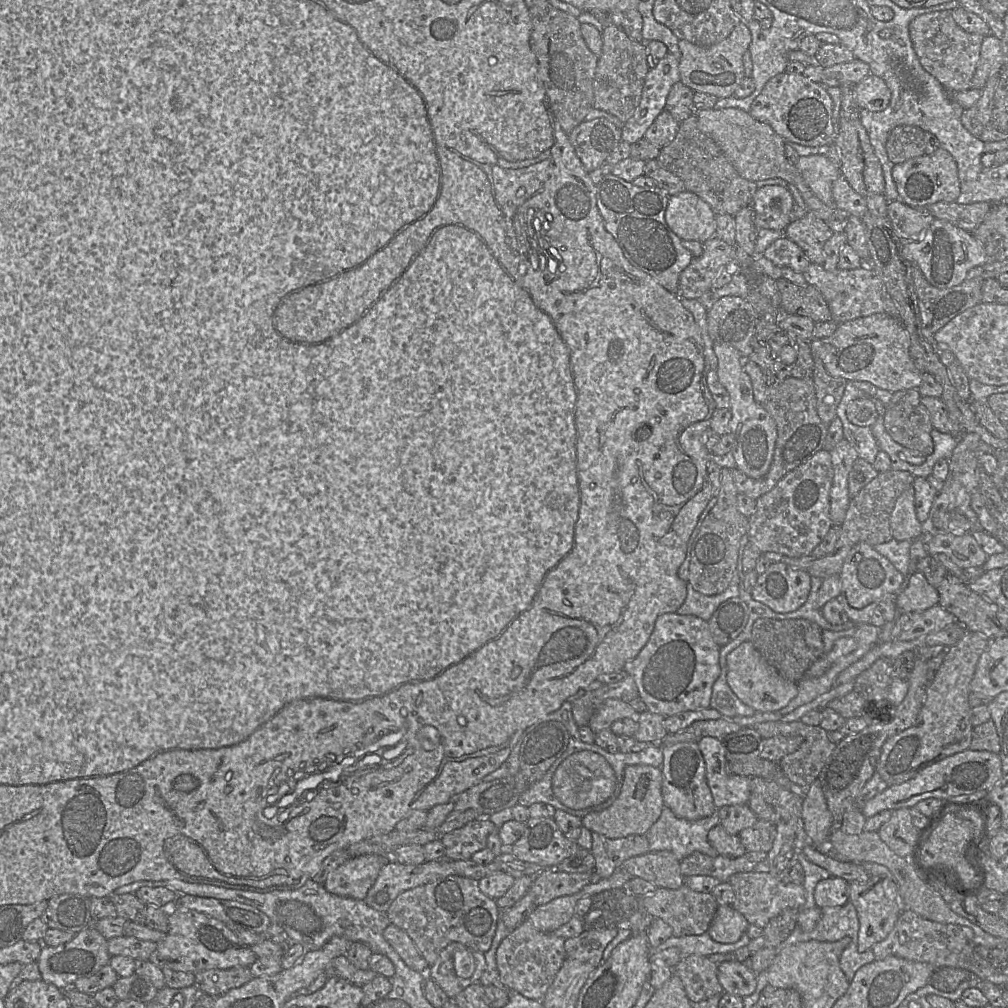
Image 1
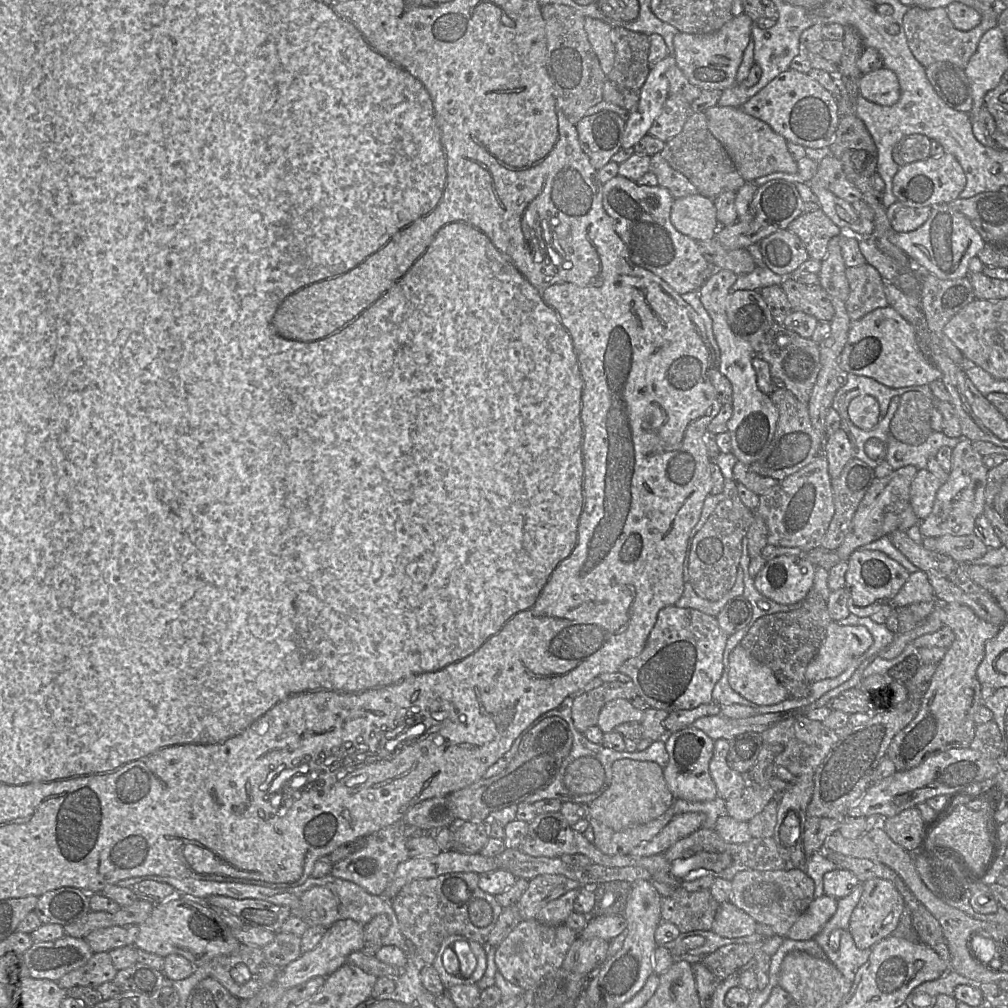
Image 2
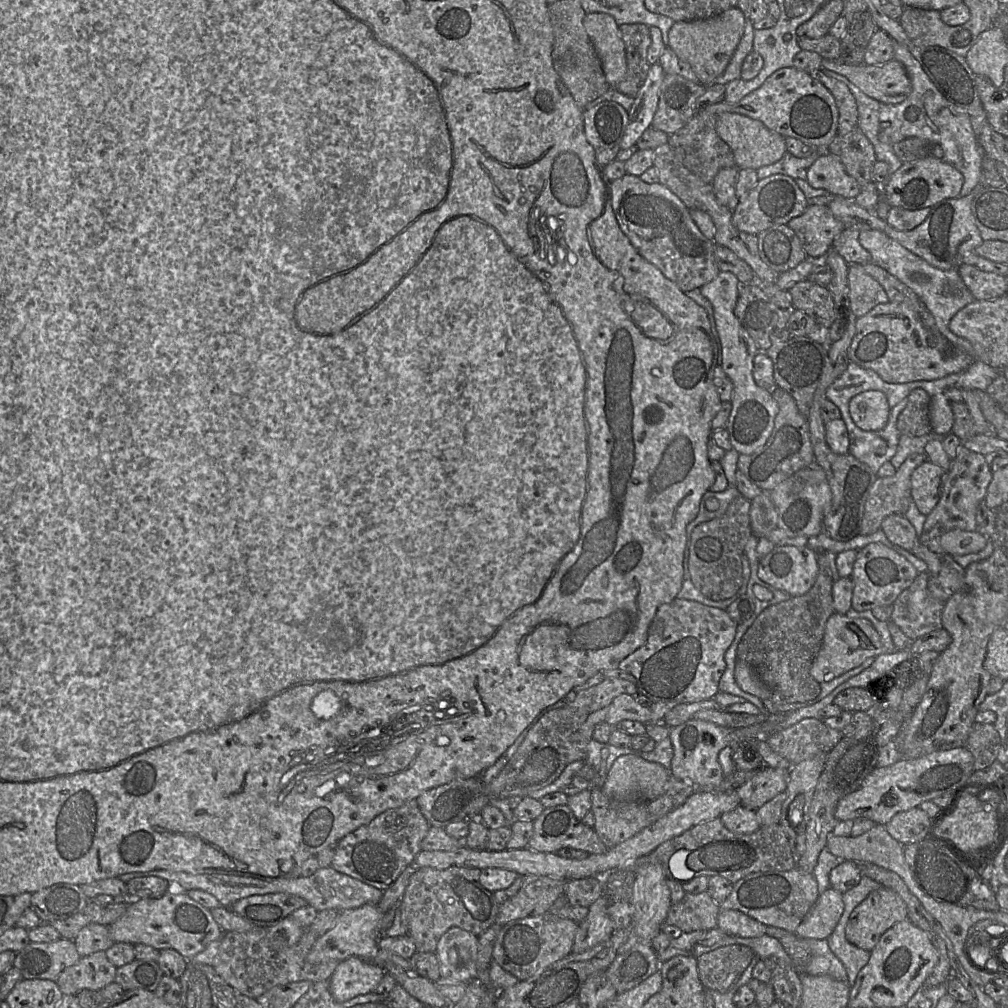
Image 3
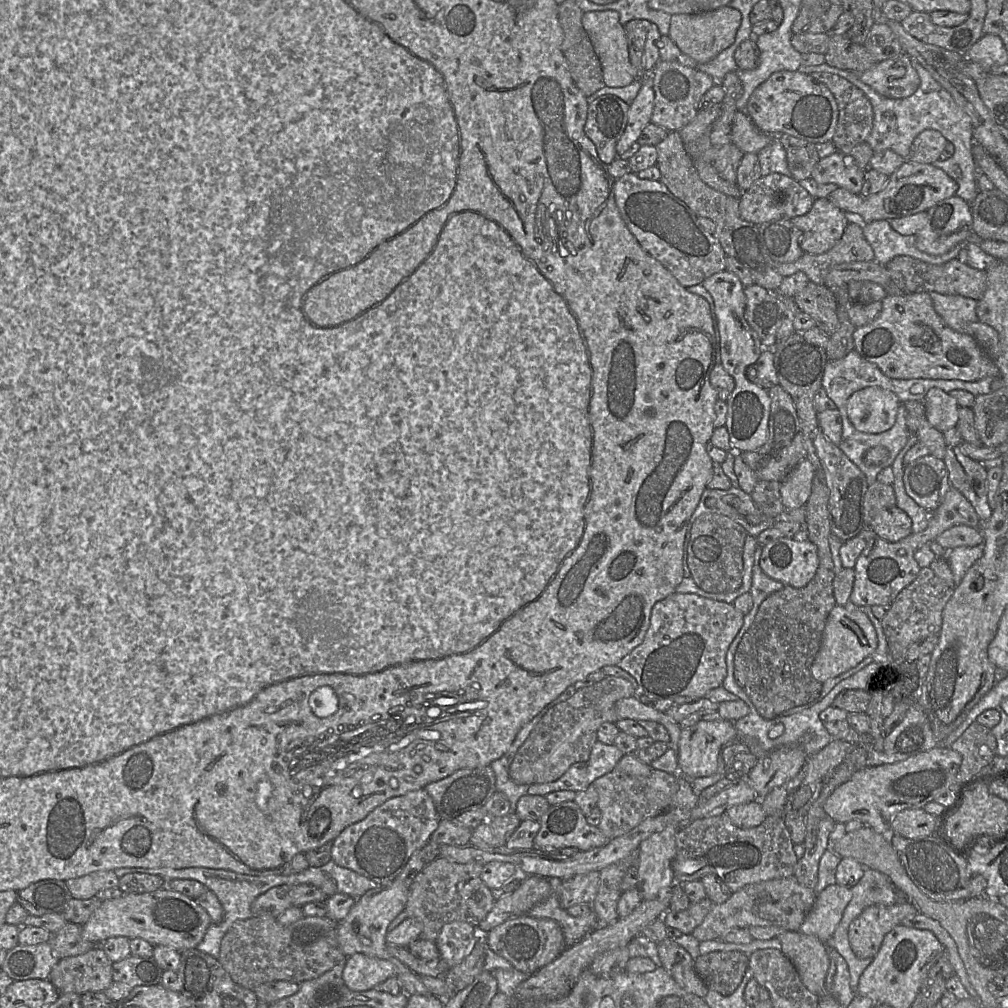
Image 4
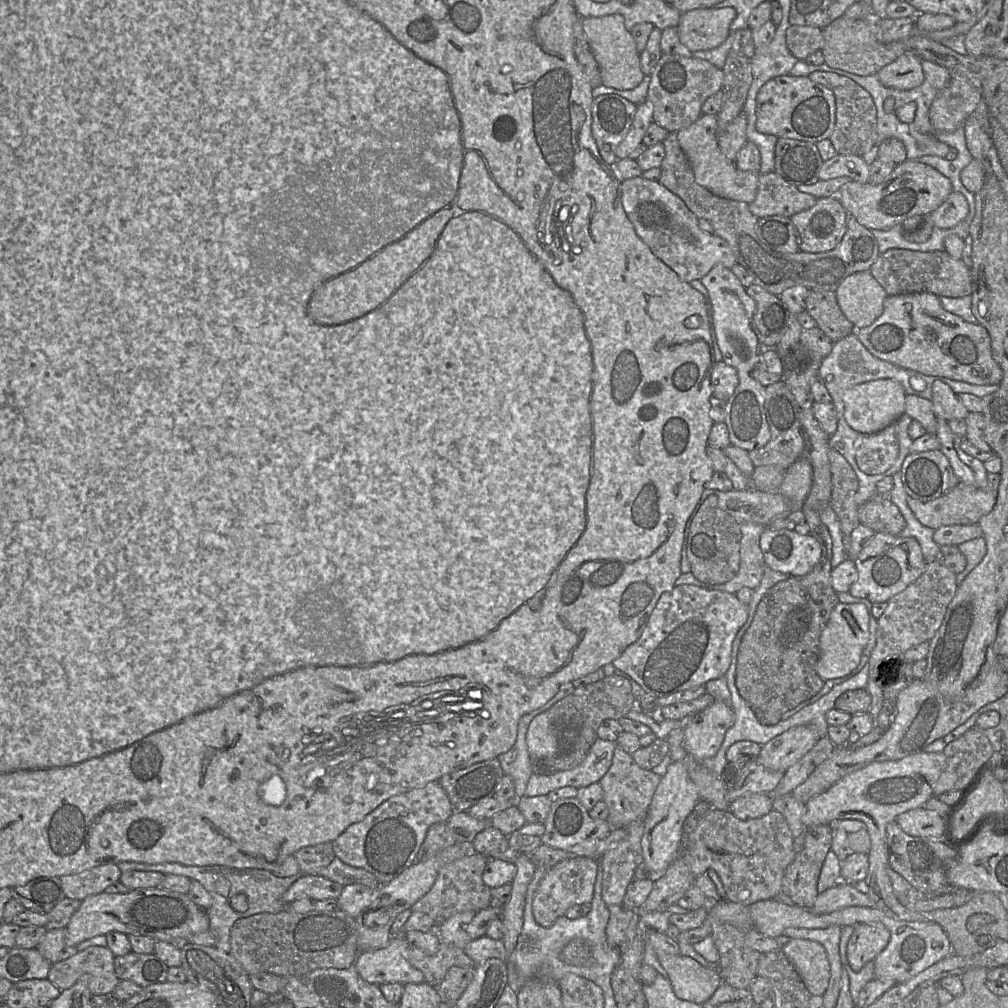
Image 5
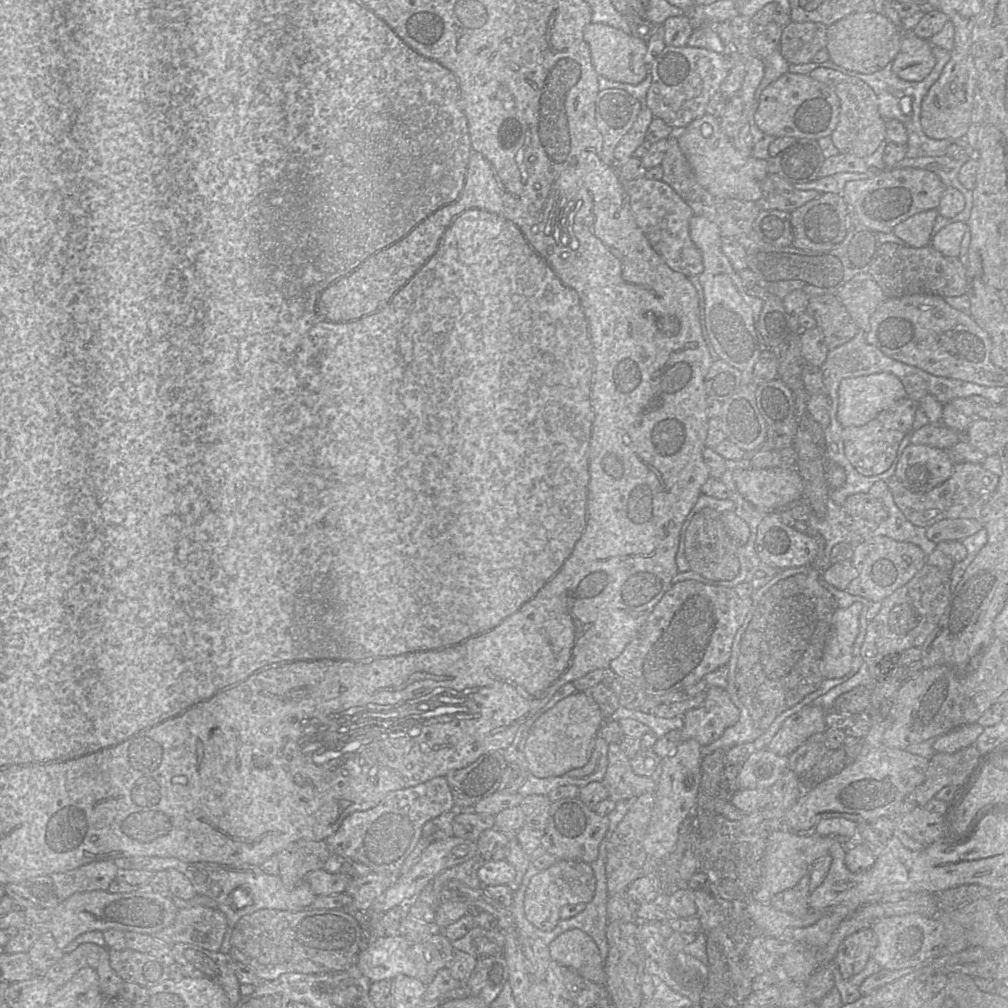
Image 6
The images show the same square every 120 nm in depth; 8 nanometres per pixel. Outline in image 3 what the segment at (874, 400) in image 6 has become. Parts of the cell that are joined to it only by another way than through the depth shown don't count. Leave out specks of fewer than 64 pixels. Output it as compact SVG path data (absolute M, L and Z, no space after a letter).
M865 391L849 402L849 413L854 423L863 431L882 430L888 423L891 408L881 391Z

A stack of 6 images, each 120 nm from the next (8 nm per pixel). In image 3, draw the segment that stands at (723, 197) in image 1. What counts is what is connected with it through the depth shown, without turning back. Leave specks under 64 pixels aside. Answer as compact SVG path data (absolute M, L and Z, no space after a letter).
M698 111L682 129L669 135L668 140L668 144L684 167L708 184L713 183L721 169L736 166L731 148L716 132L717 116L705 113L705 111Z

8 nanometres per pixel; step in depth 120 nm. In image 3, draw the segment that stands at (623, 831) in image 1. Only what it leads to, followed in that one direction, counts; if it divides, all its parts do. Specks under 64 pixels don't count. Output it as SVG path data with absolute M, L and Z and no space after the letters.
M636 754L624 755L614 761L601 789L608 798L613 800L654 800L666 791L670 775L670 771L659 763L649 762Z

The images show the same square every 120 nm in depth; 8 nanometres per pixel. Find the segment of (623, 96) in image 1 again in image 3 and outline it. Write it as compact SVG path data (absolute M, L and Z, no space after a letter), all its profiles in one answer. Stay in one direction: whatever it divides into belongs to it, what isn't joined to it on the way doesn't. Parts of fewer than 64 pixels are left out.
M640 23L623 24L619 29L625 45L627 71L624 78L610 88L635 98L651 66L647 61L647 52L651 44L650 30L647 25Z

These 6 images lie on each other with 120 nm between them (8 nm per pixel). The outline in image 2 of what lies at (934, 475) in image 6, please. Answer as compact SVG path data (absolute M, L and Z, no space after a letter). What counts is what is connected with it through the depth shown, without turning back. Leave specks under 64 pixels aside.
M927 468L918 470L910 486L910 505L920 521L932 512L941 481Z

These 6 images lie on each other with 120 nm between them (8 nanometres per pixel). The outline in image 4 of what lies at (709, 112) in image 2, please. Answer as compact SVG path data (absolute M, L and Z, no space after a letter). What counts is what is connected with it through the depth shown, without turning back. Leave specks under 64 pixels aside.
M739 111L735 113L731 129L731 142L744 154L757 154L770 141L771 135L760 131L746 113Z

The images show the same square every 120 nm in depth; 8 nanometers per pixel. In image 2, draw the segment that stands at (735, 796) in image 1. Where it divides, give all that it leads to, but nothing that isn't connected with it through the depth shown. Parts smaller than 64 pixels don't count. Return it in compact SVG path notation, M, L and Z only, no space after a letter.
M715 740L713 756L709 764L710 774L717 788L717 795L724 800L727 800L733 793L741 791L748 784L744 775L728 766L729 748L729 741Z

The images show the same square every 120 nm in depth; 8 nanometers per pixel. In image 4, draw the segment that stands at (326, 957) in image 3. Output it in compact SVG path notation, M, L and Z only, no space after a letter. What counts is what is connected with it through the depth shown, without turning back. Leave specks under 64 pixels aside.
M395 878L388 885L379 885L358 898L348 915L338 922L337 941L344 955L349 957L361 953L370 957L389 959L390 955L386 951L388 925L404 910L408 893L409 886Z

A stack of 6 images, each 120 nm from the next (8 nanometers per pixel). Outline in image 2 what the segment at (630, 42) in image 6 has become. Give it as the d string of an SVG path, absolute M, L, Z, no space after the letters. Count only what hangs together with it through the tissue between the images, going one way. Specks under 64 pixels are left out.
M585 17L584 30L604 74L607 75L613 68L615 58L612 27L602 20Z

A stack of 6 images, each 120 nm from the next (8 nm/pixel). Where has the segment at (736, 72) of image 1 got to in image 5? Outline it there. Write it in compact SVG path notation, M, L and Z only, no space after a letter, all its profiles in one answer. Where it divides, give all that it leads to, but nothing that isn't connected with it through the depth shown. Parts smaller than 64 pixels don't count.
M732 7L699 8L681 14L677 31L680 42L691 52L711 50L720 46L730 35L730 25L736 17Z

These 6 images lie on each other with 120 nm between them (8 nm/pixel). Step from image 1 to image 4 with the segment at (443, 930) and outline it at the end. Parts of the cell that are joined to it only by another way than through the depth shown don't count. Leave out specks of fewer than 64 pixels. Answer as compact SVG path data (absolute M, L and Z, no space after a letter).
M438 857L419 872L409 886L408 899L404 908L408 918L414 918L423 924L420 938L436 942L442 927L453 921L463 921L475 927L490 912L495 902L491 889L481 879L482 866L479 863L456 863Z

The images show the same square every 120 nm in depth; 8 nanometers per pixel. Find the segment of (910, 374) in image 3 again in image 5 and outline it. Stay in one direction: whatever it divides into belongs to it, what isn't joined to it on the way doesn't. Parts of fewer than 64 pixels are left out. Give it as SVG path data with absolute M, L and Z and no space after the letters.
M932 293L887 296L881 316L870 326L856 329L856 335L873 356L904 369L974 385L999 385L1003 379L1003 371L992 357L991 338L987 329L946 311L940 298Z

